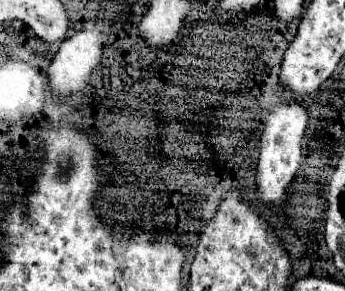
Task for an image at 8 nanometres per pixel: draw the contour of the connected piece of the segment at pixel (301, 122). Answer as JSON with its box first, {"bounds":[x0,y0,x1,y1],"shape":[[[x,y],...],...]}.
{"bounds":[257,100,307,202],"shape":[[[299,100],[293,104],[277,104],[265,122],[265,130],[261,136],[261,154],[257,168],[257,194],[263,202],[279,202],[285,198],[285,190],[291,184],[299,162],[301,162],[301,140],[307,126],[307,112]]]}

